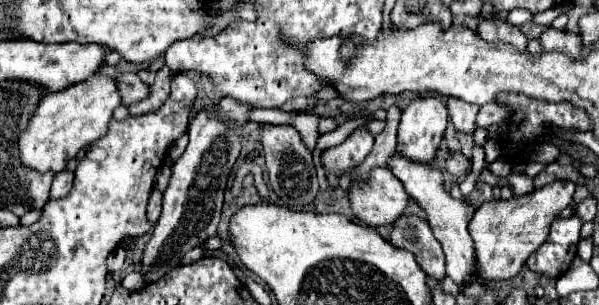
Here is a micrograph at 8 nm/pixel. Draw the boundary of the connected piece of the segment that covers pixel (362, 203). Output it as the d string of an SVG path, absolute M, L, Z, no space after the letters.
M374 168L370 174L370 182L354 186L350 192L350 206L354 214L372 228L392 226L394 220L398 220L406 212L408 202L410 202L408 192L402 188L402 182L396 176L392 176L390 168Z

